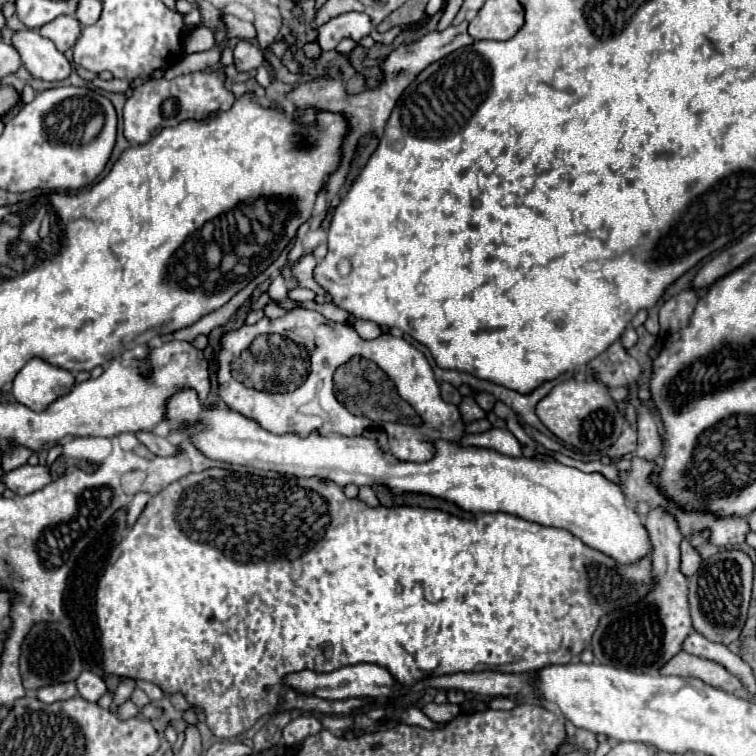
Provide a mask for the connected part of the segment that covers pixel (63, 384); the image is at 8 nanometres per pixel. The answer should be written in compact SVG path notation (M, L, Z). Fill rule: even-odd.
M34 358L14 378L12 392L20 404L42 412L54 402L54 398L62 398L62 394L74 386L76 380L72 372Z

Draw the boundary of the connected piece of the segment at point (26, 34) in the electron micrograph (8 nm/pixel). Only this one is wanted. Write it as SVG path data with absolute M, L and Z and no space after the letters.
M20 30L12 38L14 48L22 56L24 68L40 80L58 82L72 74L72 64L68 58L54 46L54 42L42 38L34 30Z

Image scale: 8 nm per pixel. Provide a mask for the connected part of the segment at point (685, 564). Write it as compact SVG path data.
M680 544L680 550L682 550L682 574L690 578L700 566L700 554L690 544Z

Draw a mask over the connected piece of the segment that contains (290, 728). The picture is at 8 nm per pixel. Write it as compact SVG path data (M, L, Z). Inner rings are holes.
M298 716L294 718L282 732L282 738L286 744L300 744L304 738L318 734L322 730L322 724L314 716Z

